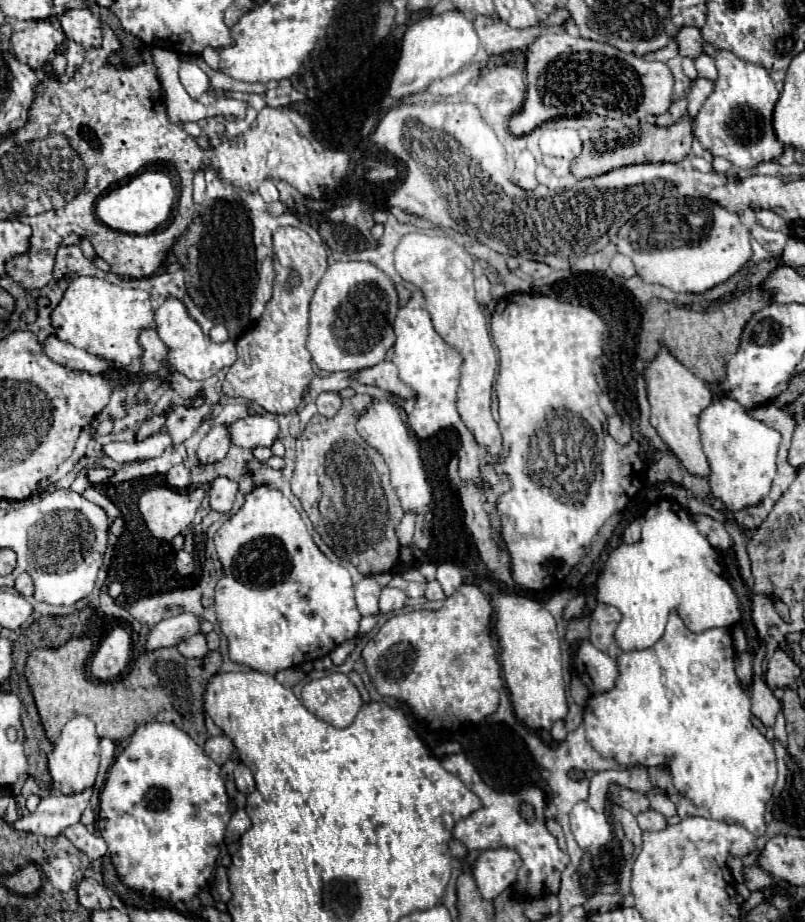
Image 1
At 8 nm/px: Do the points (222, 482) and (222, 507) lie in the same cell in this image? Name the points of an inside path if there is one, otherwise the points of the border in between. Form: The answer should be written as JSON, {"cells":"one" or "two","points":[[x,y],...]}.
{"cells":"one","points":[[225,495]]}

